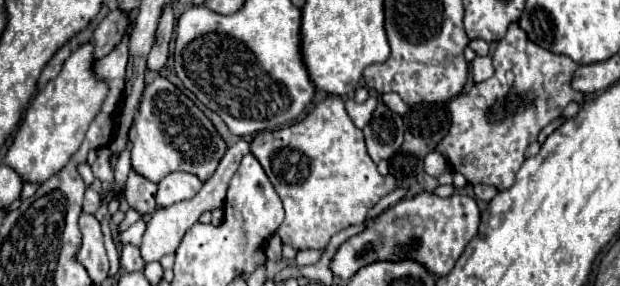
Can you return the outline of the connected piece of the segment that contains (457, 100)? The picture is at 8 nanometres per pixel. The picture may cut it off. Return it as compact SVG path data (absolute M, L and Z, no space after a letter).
M518 23L508 27L508 33L492 55L492 63L494 75L488 81L474 85L468 93L456 95L450 101L450 131L436 151L440 151L452 171L462 173L468 183L494 185L498 191L504 191L512 187L524 163L524 151L536 141L542 127L558 119L570 101L582 103L584 95L570 87L578 65L566 55L556 55L530 43Z

